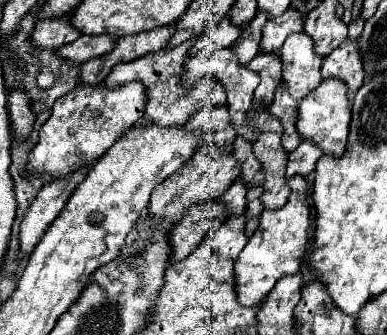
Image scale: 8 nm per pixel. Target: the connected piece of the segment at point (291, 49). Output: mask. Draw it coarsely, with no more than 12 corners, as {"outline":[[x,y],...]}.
{"outline":[[307,32],[279,50],[295,100],[321,84],[321,60]]}

